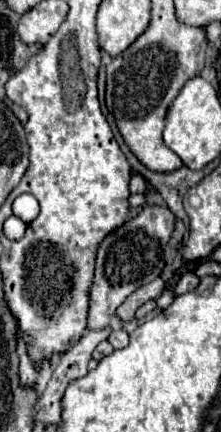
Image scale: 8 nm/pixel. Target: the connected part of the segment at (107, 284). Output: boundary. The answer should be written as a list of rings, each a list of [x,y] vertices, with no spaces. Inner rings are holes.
[[[144,206],[142,212],[114,232],[110,232],[96,252],[96,272],[90,286],[88,328],[100,330],[116,316],[116,308],[138,288],[160,276],[164,268],[164,248],[174,230],[176,216],[166,206]]]

